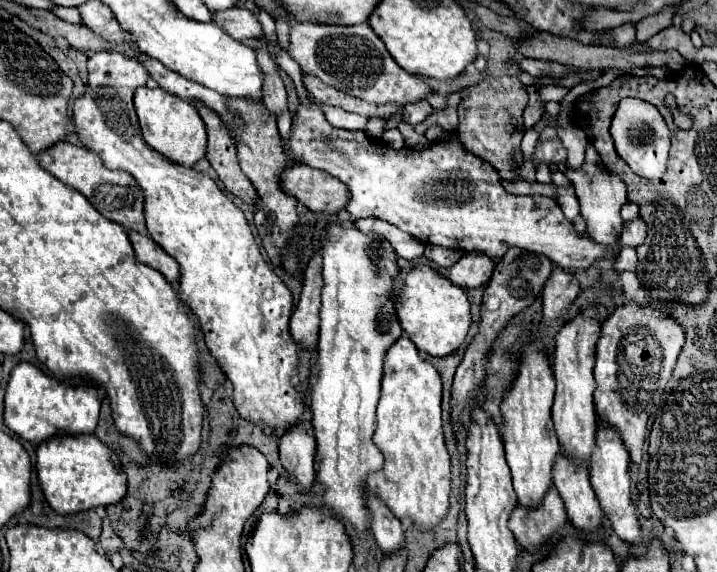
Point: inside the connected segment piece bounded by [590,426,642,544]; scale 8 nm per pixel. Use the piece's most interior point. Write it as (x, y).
(609, 476)

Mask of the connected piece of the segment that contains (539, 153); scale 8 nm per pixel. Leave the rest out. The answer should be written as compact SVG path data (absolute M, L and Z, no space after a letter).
M558 136L538 142L536 148L534 148L534 154L532 154L532 164L534 166L540 166L540 164L558 166L558 164L562 164L566 160L568 160L568 150L564 148L564 144L562 144L562 140Z

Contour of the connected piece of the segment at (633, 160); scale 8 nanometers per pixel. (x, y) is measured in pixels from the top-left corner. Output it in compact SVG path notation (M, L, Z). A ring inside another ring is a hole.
M622 98L610 124L610 136L614 140L618 156L632 168L632 172L652 180L664 174L670 150L670 130L656 106L640 98Z

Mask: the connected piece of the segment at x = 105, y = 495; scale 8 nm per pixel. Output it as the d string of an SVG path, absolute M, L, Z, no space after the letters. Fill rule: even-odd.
M94 434L56 436L44 440L36 450L36 472L46 502L56 514L76 514L98 506L112 506L126 494L126 478L116 454Z

